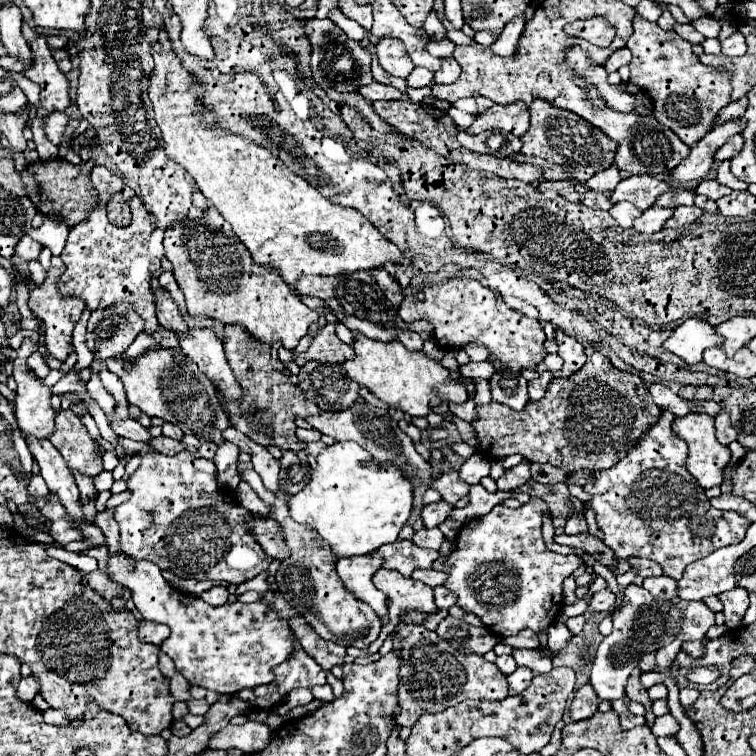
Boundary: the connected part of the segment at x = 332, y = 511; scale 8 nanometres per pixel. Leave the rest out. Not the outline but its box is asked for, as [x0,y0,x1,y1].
[286,441,412,559]

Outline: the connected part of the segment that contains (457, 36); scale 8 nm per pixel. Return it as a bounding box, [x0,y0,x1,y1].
[442,17,477,46]

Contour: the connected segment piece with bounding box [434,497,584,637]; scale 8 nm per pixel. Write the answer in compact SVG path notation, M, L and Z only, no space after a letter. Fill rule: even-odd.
M532 497L518 509L508 509L496 505L488 515L468 521L458 537L454 551L448 557L440 557L434 563L434 569L448 573L446 587L458 595L458 605L468 613L474 613L482 619L484 627L500 637L516 635L520 629L548 629L562 609L562 581L574 569L584 565L578 555L554 555L546 549L542 541L542 515L548 511L548 505L540 497Z

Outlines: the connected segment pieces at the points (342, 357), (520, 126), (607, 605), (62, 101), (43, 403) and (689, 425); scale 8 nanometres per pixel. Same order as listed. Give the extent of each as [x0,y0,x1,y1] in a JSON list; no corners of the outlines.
[[306,309,354,363],[466,101,530,137],[588,589,616,613],[24,35,70,117],[14,339,54,439],[672,413,730,489]]

